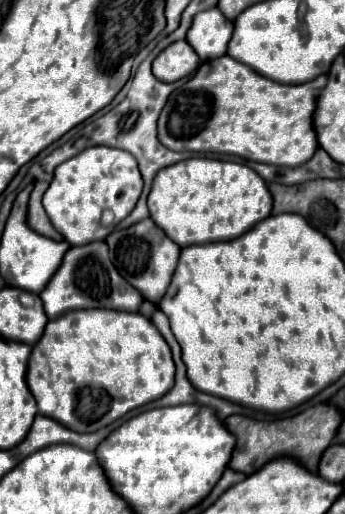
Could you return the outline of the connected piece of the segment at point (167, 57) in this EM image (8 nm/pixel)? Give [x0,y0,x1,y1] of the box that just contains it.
[153,40,199,82]

